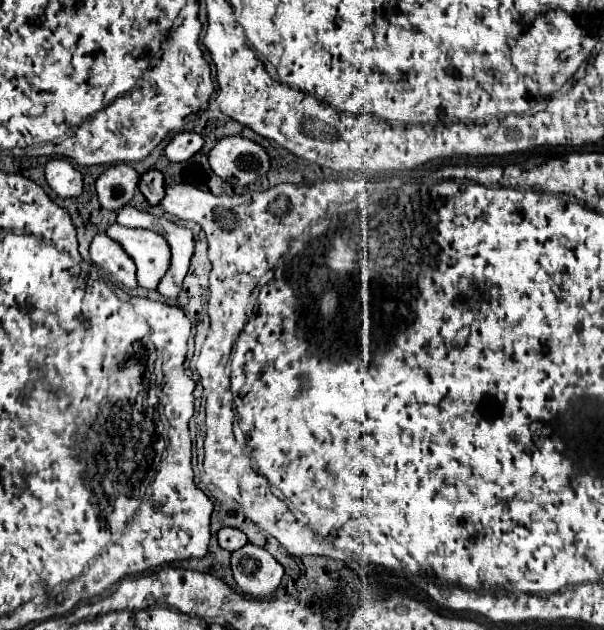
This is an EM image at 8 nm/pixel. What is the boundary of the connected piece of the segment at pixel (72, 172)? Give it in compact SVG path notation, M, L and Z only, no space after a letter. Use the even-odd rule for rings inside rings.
M66 159L46 163L46 181L60 197L78 197L82 193L82 173Z

